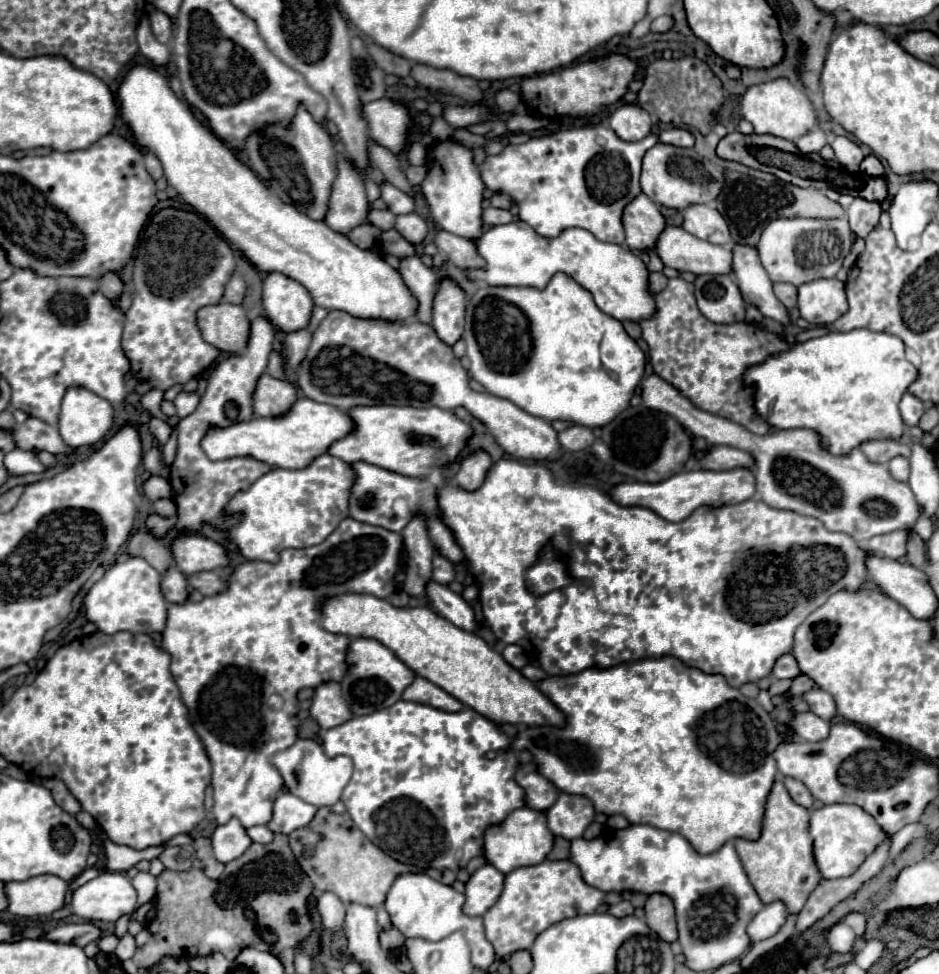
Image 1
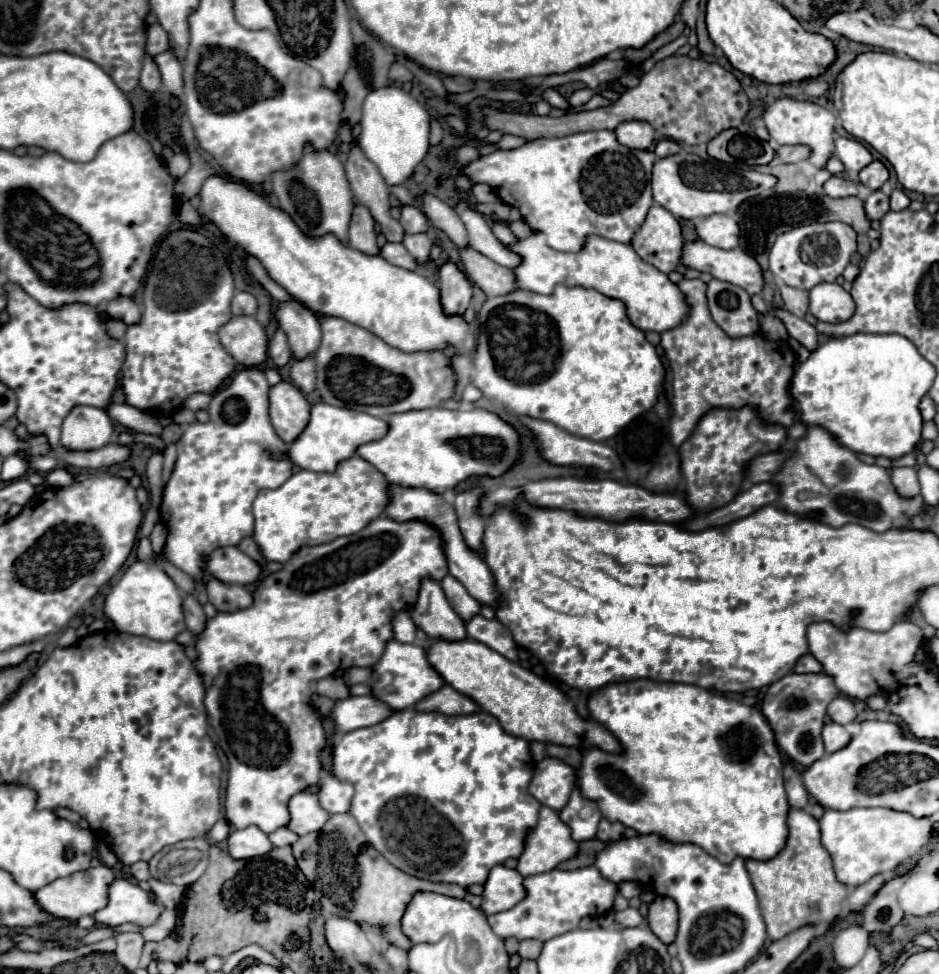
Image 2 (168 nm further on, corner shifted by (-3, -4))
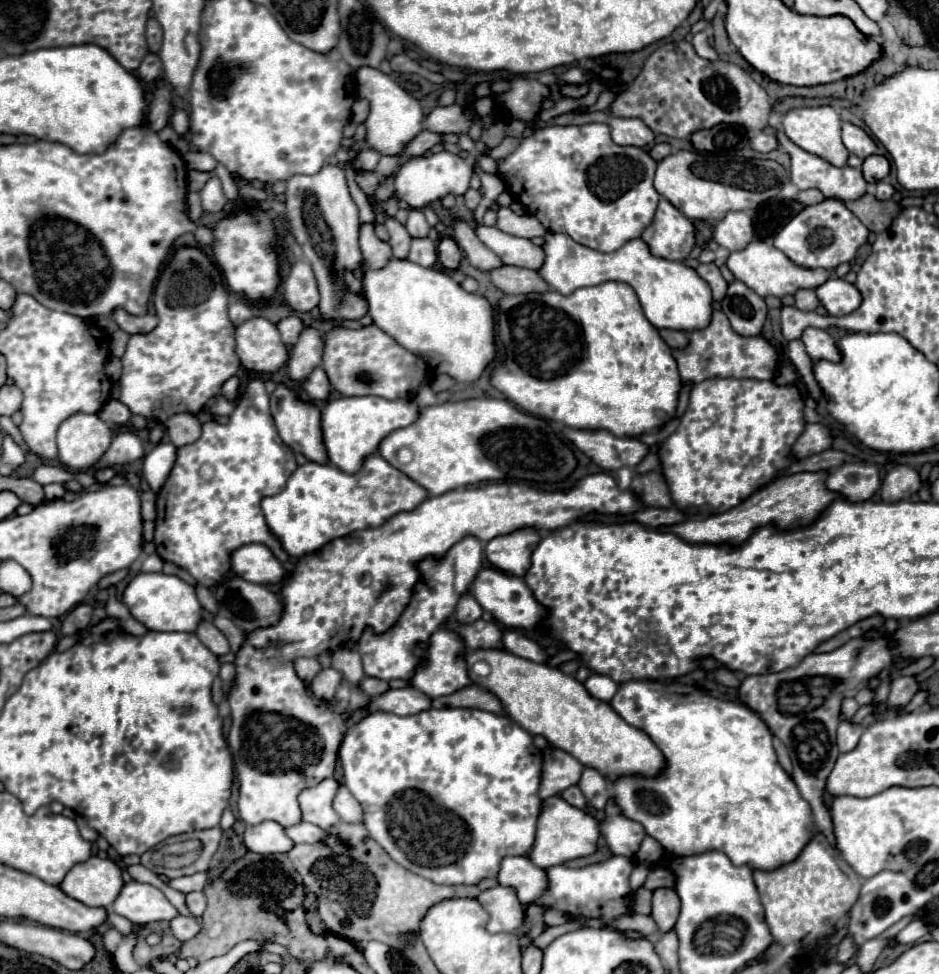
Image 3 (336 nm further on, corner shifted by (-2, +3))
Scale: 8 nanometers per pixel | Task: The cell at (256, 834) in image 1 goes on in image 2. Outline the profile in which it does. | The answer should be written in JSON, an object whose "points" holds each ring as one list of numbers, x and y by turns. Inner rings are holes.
{"points":[[280,828,280,830,276,830,276,832,270,834,270,840,272,840,274,846,292,846,298,838,300,838,300,836,294,834,294,832,288,830,288,828]]}

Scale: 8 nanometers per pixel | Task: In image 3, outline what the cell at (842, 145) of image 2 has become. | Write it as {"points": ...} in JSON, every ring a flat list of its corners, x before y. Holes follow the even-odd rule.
{"points":[[843,123,843,145,851,155,857,155,859,159,865,159,877,151,873,139,861,127,851,123]]}

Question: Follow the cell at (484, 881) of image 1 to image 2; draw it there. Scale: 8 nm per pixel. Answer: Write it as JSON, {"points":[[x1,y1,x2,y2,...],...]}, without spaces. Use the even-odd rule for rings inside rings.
{"points":[[494,866,488,876,488,882,484,884,482,912,486,916,490,916,490,914,504,912,504,910,516,906,524,898,522,882,524,882,524,878,514,868]]}

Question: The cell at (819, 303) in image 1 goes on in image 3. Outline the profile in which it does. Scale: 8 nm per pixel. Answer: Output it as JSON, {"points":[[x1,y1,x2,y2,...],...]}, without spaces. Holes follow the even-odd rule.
{"points":[[829,277,823,285,815,289,815,293,819,297,819,303,827,309,827,313,835,317,849,315,861,305,861,295,855,289,855,285,839,277]]}

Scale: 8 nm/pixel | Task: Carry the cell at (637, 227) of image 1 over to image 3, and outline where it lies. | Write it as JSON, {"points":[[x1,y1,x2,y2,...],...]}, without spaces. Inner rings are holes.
{"points":[[661,199,655,217,643,231,641,239,649,245,649,251,655,257,685,261,695,245,695,229,679,209,675,209,667,199]]}

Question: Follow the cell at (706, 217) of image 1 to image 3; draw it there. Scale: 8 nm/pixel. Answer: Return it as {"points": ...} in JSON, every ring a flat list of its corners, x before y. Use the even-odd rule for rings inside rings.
{"points":[[731,211,715,223,713,241,729,251,743,249,743,245,747,245,751,239,753,239,753,225,747,213]]}

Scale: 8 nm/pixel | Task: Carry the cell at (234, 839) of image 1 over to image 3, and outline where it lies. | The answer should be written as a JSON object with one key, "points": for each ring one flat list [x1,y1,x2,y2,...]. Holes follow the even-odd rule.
{"points":[[263,821,247,827,243,843,253,853,287,853,293,845,293,841,283,833,283,827,275,821]]}

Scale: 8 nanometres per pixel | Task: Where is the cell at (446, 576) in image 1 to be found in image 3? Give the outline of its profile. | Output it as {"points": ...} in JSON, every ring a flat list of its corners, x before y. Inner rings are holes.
{"points":[[469,591,463,593,457,607,455,607,455,619,463,621,463,623,471,623,471,621,477,621,481,617,481,613,483,613,483,609,475,601,475,597]]}

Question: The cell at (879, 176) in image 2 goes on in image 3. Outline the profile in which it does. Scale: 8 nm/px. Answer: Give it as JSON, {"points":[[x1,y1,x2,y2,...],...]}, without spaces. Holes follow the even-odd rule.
{"points":[[871,155,863,161,863,177,867,183,881,181,889,173,889,161,883,155]]}

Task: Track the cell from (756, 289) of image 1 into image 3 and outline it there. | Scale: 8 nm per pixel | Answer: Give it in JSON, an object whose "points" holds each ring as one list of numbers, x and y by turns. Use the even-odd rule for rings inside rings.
{"points":[[807,327,801,335,801,341,807,347,809,357,815,359,827,359,827,361,839,361,839,351,835,349,835,339,823,331,823,329,815,329,815,327]]}

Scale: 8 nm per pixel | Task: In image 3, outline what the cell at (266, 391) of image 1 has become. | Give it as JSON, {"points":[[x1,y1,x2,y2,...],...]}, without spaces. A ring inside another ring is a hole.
{"points":[[279,383,271,393,271,413,277,433,285,445,289,445,295,453,303,453,309,461,327,463,327,457,323,457,323,445,319,445,319,409,313,403,301,401,293,389]]}

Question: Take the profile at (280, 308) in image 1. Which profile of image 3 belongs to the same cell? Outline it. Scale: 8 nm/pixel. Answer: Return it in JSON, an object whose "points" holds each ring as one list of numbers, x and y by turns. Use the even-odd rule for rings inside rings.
{"points":[[305,325,299,335,299,341,291,347,287,363,291,379,301,381,303,377,307,377,307,373,311,373,315,365,321,365,321,355,323,355,323,335,319,333,319,329]]}

